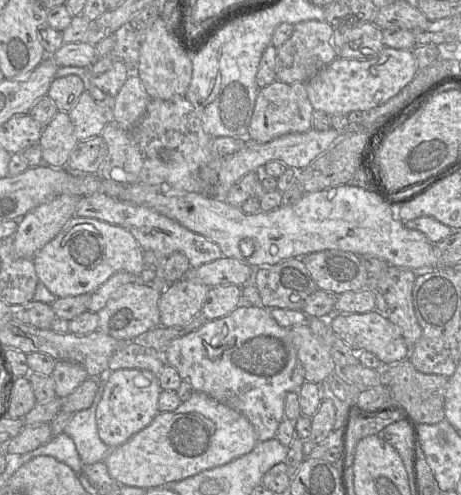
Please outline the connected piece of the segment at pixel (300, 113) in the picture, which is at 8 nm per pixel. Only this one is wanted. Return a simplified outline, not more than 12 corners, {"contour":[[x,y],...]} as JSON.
{"contour":[[306,83],[259,89],[248,139],[312,129]]}

